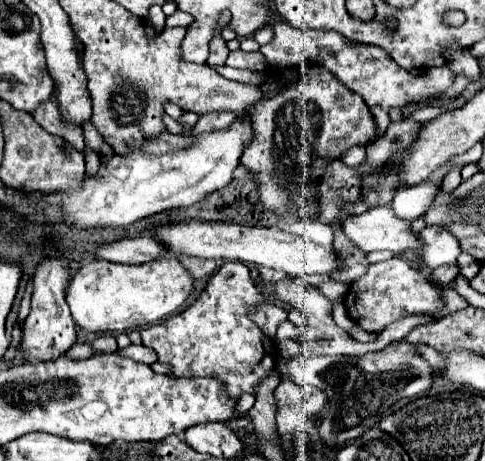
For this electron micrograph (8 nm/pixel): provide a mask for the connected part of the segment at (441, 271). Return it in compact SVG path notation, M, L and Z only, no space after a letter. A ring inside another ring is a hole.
M448 266L448 268L438 268L432 272L432 280L438 286L448 286L458 274L458 266Z

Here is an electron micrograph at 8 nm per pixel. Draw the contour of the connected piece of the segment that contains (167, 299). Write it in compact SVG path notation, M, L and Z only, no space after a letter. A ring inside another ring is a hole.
M92 260L86 266L82 266L78 274L70 280L66 300L74 320L86 332L128 332L130 328L150 326L170 314L176 314L178 308L192 294L192 290L194 290L194 278L190 276L190 272L182 268L178 260L150 260L150 264L136 264L136 266Z

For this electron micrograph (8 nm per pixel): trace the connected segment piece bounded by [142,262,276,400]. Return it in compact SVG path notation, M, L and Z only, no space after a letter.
M226 262L190 308L144 328L142 344L156 352L158 362L172 366L168 376L176 380L182 376L218 376L234 400L242 394L256 394L276 362L276 352L270 352L270 348L266 350L268 338L256 322L250 320L250 308L260 304L266 304L266 300L252 284L248 266Z

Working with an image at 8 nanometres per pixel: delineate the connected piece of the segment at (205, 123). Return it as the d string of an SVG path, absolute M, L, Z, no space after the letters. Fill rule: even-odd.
M222 112L222 114L204 114L198 118L196 126L192 128L192 136L206 134L206 132L216 132L216 130L226 130L234 122L234 112Z

